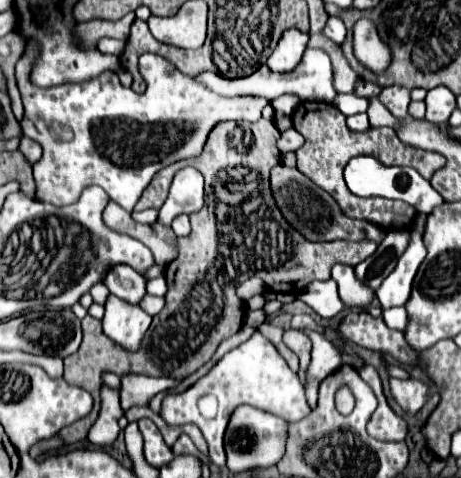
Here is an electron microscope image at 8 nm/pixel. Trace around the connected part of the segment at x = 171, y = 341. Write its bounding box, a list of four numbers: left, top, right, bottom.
[59,121,375,445]

